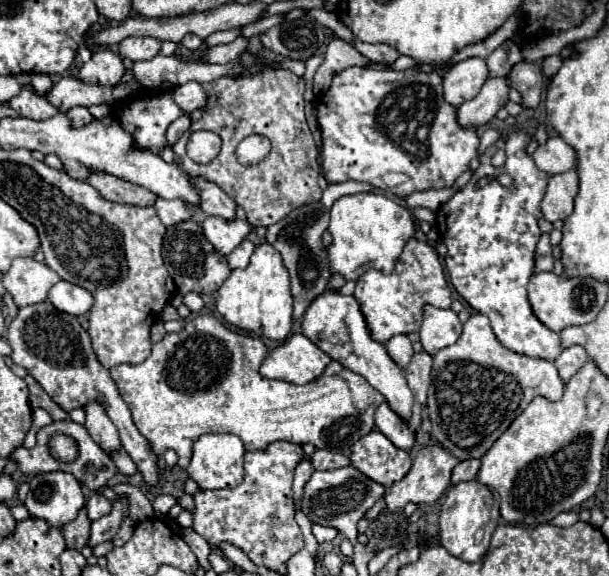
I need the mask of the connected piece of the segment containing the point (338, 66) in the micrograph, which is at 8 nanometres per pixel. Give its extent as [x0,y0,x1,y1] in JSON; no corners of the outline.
[313,37,369,95]

